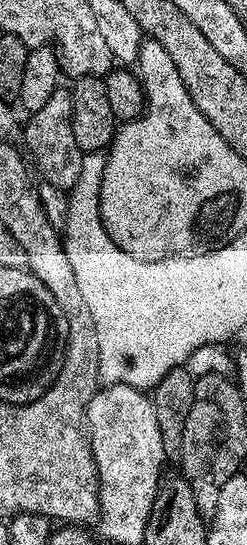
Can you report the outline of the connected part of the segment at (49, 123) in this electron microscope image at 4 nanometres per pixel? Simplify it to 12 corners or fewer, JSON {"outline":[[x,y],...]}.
{"outline":[[60,89],[30,112],[25,151],[51,189],[70,189],[85,154],[75,100]]}

